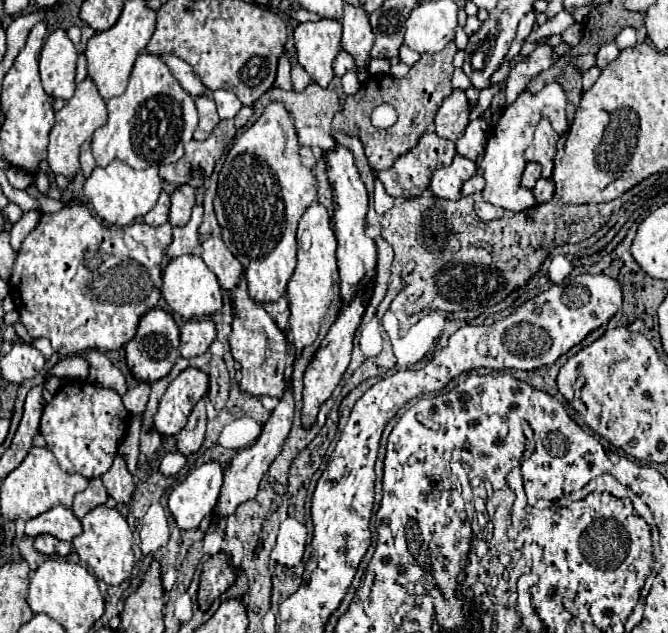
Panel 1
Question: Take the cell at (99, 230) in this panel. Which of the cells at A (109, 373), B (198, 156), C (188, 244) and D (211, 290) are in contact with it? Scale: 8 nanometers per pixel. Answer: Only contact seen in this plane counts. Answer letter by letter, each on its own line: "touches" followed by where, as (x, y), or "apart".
A: touches (97, 349)
B: apart
C: touches (170, 241)
D: touches (161, 284)

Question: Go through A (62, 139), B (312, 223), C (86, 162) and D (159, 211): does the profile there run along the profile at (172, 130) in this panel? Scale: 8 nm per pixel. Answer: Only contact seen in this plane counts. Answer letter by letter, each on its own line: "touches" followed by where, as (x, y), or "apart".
A: touches (105, 122)
B: apart
C: touches (92, 154)
D: apart

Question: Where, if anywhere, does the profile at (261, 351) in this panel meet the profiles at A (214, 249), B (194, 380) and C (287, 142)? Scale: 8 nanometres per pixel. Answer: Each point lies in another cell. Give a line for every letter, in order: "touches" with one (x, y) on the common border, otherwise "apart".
A: touches (236, 283)
B: apart
C: touches (249, 294)

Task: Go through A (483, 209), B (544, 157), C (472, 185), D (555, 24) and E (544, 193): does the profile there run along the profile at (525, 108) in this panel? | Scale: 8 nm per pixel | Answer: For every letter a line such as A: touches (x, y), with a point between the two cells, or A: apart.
A: touches (492, 204)
B: touches (533, 134)
C: touches (484, 182)
D: apart
E: touches (533, 196)

